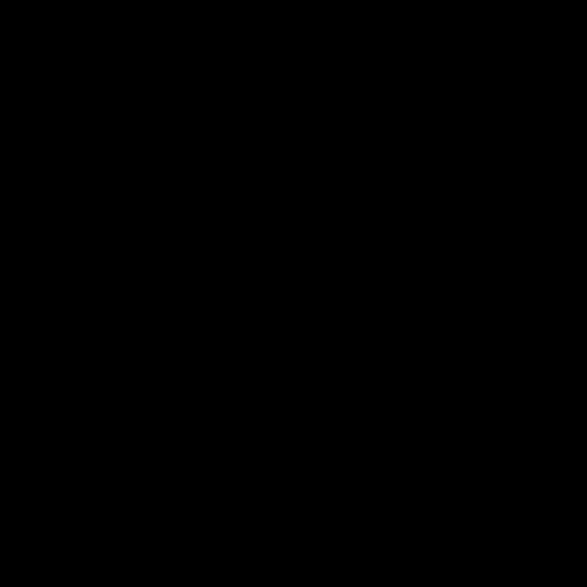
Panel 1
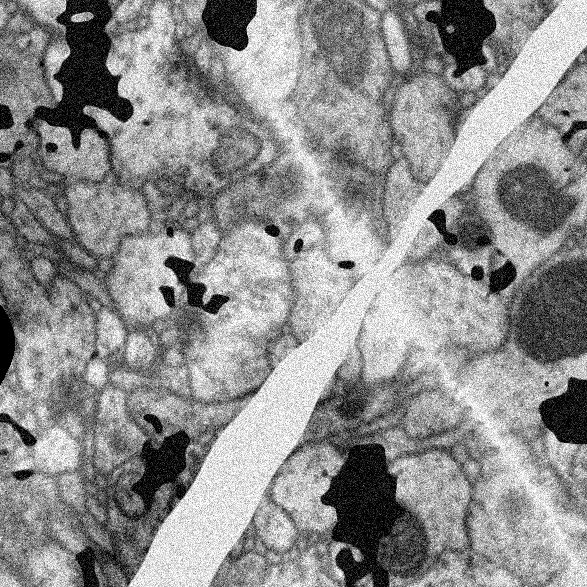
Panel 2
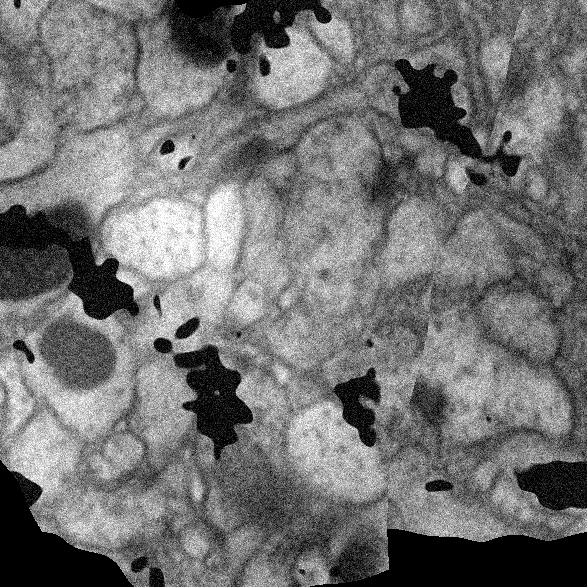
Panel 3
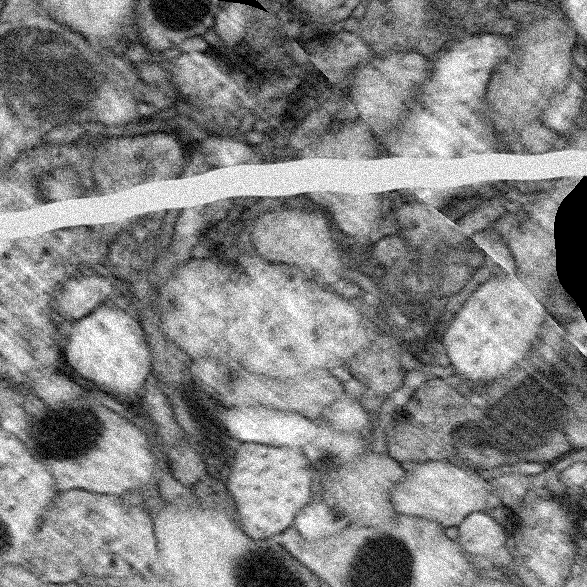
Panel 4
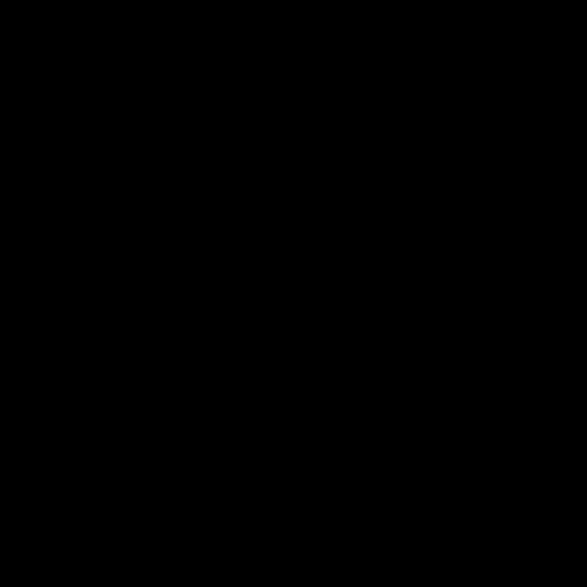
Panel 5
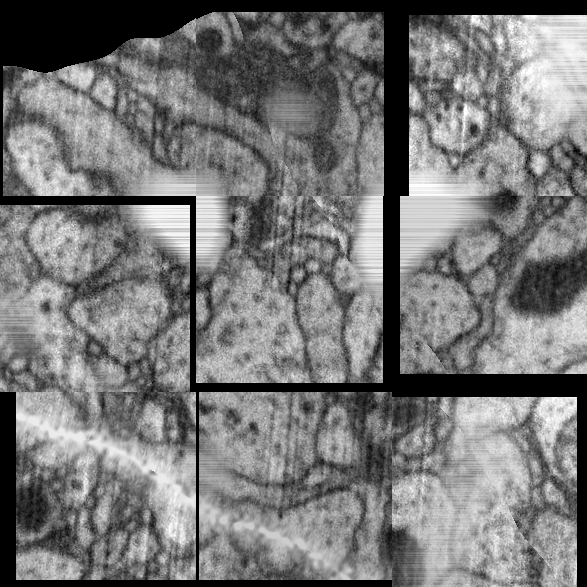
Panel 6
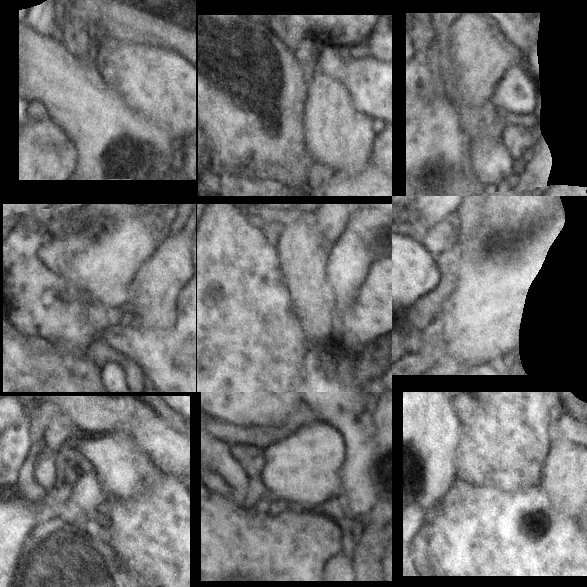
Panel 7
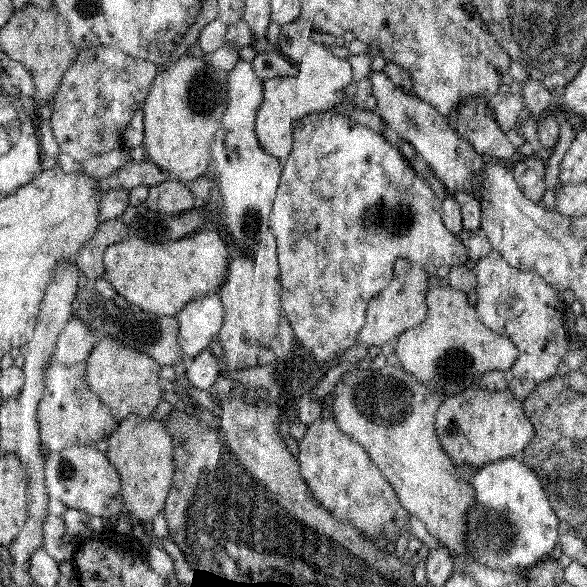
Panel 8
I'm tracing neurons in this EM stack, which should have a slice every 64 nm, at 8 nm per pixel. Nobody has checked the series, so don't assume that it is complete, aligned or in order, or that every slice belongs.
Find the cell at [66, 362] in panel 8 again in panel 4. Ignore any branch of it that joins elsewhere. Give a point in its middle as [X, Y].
[318, 518]

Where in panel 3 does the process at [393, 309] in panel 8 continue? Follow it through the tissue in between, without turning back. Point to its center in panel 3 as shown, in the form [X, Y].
[418, 234]

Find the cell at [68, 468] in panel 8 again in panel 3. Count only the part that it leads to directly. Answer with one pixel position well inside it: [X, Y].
[124, 450]

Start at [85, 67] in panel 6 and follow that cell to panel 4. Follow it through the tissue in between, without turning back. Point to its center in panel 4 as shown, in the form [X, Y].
[559, 116]

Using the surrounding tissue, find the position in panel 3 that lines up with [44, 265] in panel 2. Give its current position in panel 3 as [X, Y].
[536, 192]

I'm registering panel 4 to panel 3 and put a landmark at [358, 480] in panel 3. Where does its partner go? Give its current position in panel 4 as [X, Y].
[524, 306]

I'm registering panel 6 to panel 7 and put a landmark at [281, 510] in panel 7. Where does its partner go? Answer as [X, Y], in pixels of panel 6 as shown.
[314, 574]

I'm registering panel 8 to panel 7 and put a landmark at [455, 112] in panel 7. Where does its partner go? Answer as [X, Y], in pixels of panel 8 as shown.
[39, 444]

